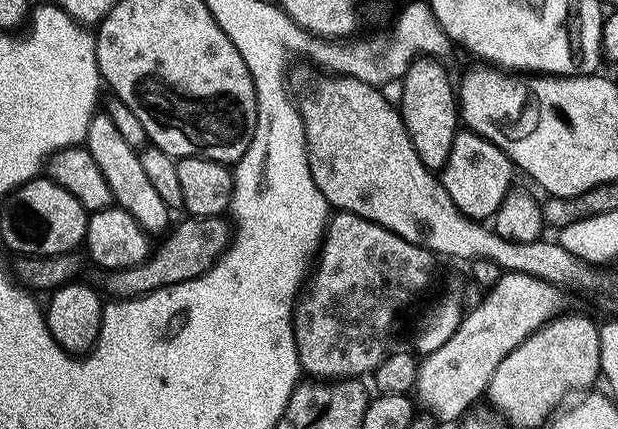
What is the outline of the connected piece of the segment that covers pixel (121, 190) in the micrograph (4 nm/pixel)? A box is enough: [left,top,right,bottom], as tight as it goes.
[85,113,173,236]

